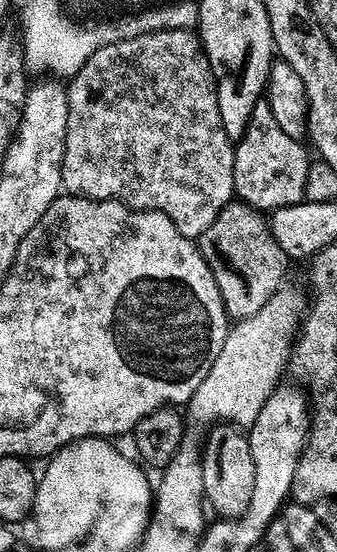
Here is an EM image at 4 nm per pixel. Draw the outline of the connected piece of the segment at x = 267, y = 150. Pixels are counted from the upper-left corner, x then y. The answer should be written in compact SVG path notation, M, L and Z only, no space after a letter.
M262 98L251 114L245 137L236 141L233 149L233 190L236 199L258 210L286 208L302 203L311 163L305 146L281 129L279 122L275 122L275 114L271 114L268 99Z

